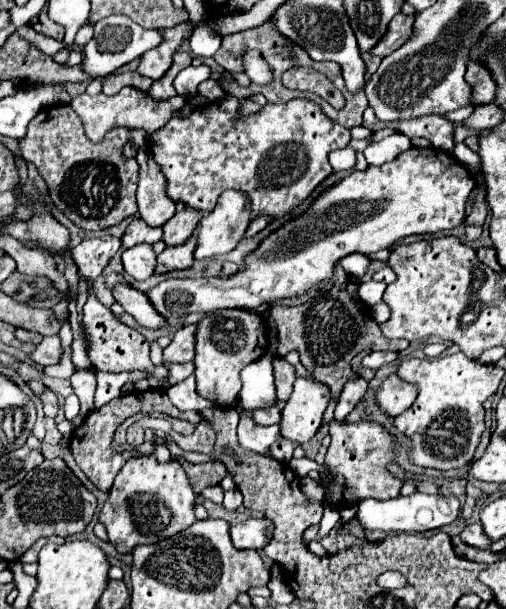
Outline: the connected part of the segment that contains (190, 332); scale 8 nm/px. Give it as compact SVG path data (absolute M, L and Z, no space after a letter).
M195 324L183 326L175 332L171 344L163 350L165 364L169 362L193 362L195 358Z

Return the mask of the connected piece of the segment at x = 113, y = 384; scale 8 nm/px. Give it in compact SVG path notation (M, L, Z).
M95 370L97 376L97 390L95 390L95 410L99 410L103 404L107 404L109 400L117 398L121 394L121 388L131 382L139 382L143 378L147 378L149 388L157 388L157 380L145 372L145 370L135 370L135 372L119 372L119 374L111 374L111 372L101 372Z

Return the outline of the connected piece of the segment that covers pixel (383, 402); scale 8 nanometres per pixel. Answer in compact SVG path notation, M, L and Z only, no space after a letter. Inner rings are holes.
M391 374L375 392L375 402L387 416L395 418L415 402L415 388Z

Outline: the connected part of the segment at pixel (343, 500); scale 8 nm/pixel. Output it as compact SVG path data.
M329 422L329 436L331 444L325 456L325 466L333 474L333 482L327 484L321 480L315 484L309 476L301 478L301 488L309 500L329 502L333 508L345 508L351 504L361 502L363 498L375 498L375 500L387 500L399 496L399 490L403 486L403 480L391 476L387 472L387 464L393 462L393 438L391 434L375 424L375 422Z

